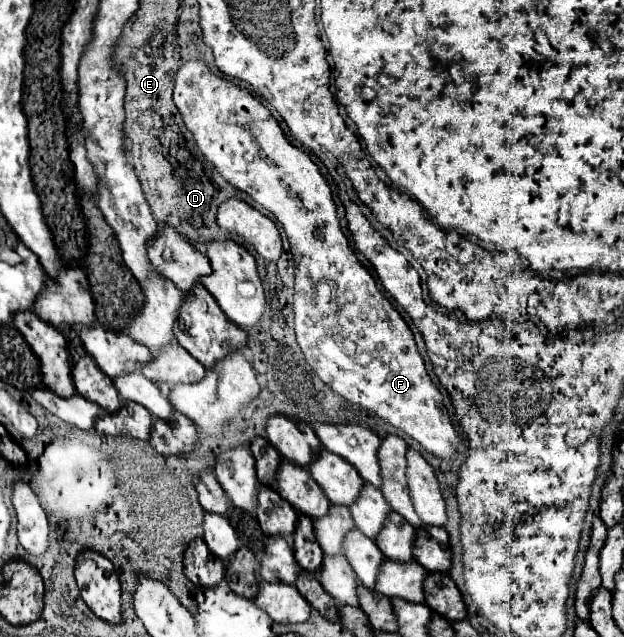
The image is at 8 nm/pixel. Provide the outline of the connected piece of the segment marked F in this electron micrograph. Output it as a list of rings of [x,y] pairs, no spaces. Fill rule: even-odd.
[[[190,60],[178,70],[174,104],[180,110],[186,128],[194,134],[200,152],[218,168],[218,172],[232,186],[250,194],[254,202],[272,212],[284,226],[296,264],[296,292],[292,302],[296,338],[304,358],[314,368],[314,372],[322,378],[324,384],[344,396],[350,404],[358,404],[384,418],[392,426],[404,430],[434,456],[450,458],[456,452],[460,438],[450,422],[448,410],[442,404],[442,394],[432,384],[424,368],[424,360],[416,350],[412,330],[400,312],[390,304],[390,300],[378,290],[372,274],[350,250],[348,240],[338,224],[330,186],[322,178],[318,166],[306,152],[290,144],[266,106],[262,106],[248,90],[234,82],[224,82],[224,78],[210,72],[202,60]]]

